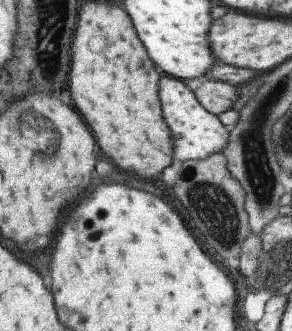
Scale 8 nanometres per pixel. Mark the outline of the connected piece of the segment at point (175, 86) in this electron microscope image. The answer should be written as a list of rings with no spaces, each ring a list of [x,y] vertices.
[[[162,76],[158,80],[158,97],[162,117],[172,136],[172,158],[180,161],[198,161],[223,151],[228,146],[228,132],[217,115],[207,112],[197,102],[194,92],[181,79]]]

